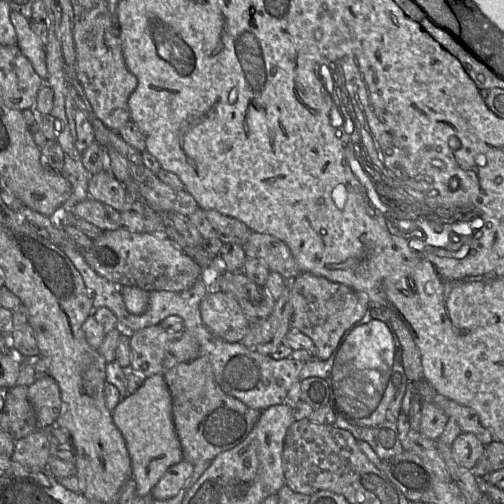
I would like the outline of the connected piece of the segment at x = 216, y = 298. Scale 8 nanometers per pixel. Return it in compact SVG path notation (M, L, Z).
M211 288L200 302L205 327L225 342L240 342L247 334L247 321L237 300L229 293Z

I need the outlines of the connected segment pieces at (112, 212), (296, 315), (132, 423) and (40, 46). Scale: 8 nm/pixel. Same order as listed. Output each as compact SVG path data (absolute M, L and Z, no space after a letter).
M90 197L75 205L71 211L103 231L115 230L122 226L119 211Z
M300 272L290 283L290 328L307 335L317 348L316 357L327 360L339 346L347 332L366 317L370 302L352 288L308 272Z
M163 375L145 378L142 386L122 399L112 411L115 425L123 435L131 458L132 477L140 496L152 494L166 471L183 460L183 451L172 415L172 396Z
M11 11L10 20L17 34L17 45L30 61L35 72L45 80L47 78L45 45L32 31L29 19L17 11Z

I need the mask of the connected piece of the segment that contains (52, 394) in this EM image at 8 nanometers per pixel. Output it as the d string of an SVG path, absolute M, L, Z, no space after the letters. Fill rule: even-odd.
M50 374L35 380L28 387L28 398L35 411L38 429L55 425L61 411L61 392Z

